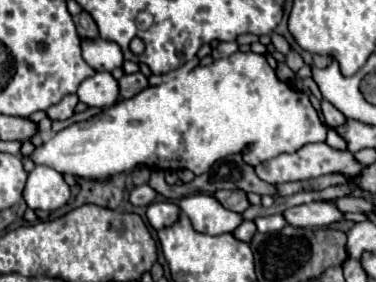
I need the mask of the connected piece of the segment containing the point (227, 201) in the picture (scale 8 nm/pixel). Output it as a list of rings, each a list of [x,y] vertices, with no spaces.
[[[218,190],[212,194],[224,208],[242,214],[242,210],[246,210],[250,204],[246,200],[246,194],[242,190]]]

